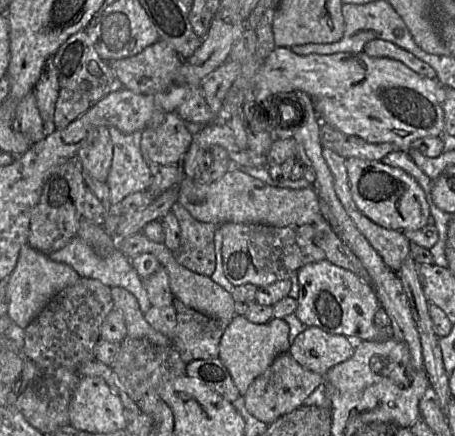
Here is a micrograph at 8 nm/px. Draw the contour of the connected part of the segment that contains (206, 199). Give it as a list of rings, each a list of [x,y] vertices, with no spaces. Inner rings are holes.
[[[231,168],[222,178],[211,184],[182,179],[177,186],[177,203],[201,222],[217,225],[233,222],[286,227],[314,225],[322,218],[319,196],[312,186],[298,190],[277,188],[237,168]]]

